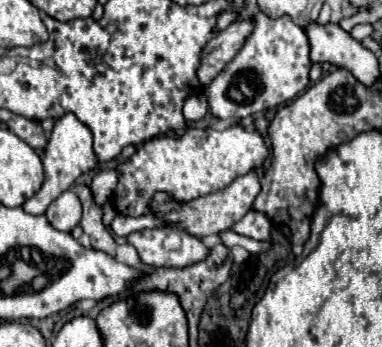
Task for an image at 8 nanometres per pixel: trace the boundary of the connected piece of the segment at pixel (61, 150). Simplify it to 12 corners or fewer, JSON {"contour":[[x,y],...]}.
{"contour":[[72,113],[50,133],[44,183],[22,205],[42,215],[98,165],[92,133]]}

